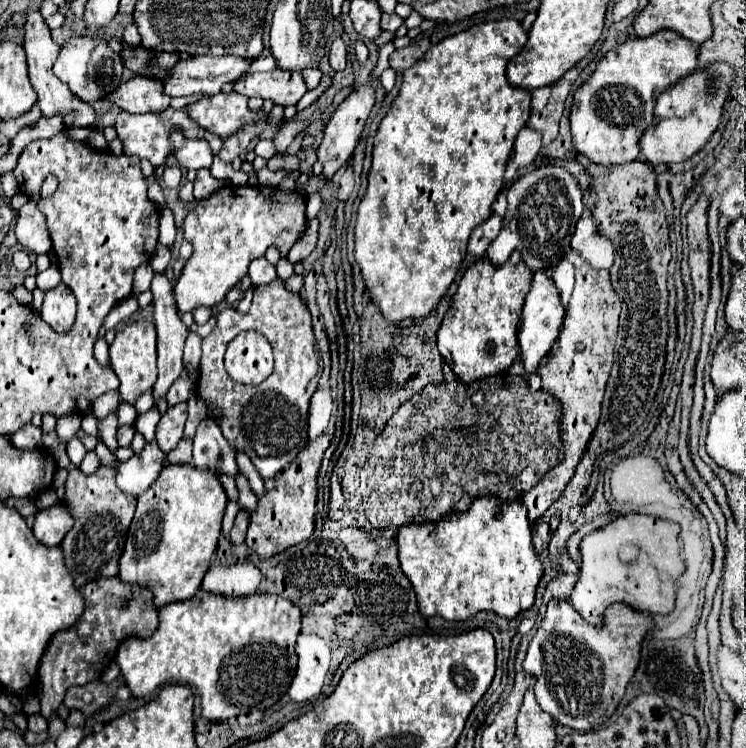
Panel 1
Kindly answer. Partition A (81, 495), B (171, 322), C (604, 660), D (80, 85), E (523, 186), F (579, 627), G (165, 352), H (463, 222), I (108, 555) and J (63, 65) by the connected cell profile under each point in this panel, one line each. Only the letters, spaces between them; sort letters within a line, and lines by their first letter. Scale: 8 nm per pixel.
A I
B G
C F
D J
E
H

